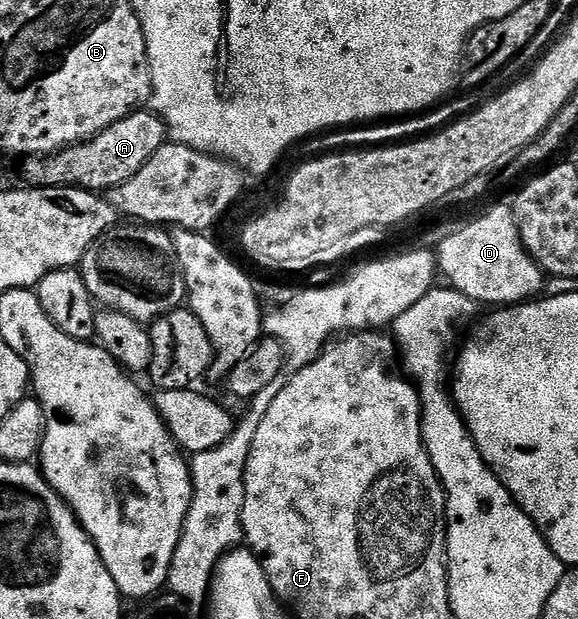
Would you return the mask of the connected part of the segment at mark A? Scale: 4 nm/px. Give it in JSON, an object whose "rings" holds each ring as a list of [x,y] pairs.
{"rings":[[[151,109],[133,111],[122,121],[110,125],[86,143],[64,147],[53,155],[28,157],[23,160],[24,175],[34,187],[81,187],[83,191],[107,193],[112,188],[130,181],[168,139],[168,129],[160,116]]]}

